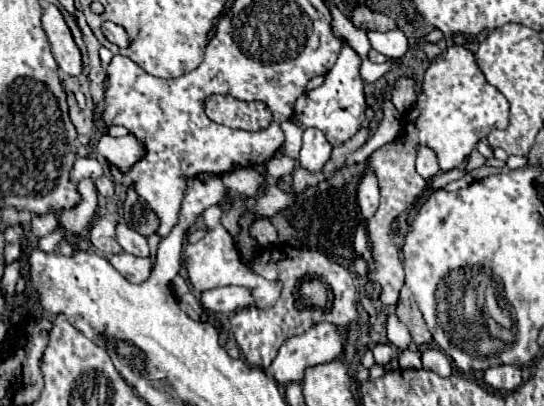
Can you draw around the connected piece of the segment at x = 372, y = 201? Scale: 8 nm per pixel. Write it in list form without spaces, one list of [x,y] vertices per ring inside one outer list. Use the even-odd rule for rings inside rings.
[[[366,174],[358,184],[358,204],[362,216],[374,216],[378,210],[378,200],[380,200],[378,178],[374,174]]]

